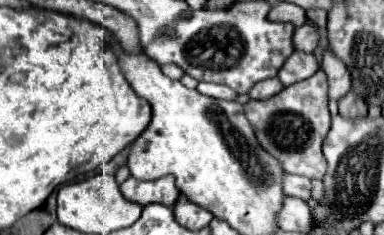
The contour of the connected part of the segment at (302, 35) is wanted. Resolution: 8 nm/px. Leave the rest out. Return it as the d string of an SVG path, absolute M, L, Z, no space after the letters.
M304 24L304 26L296 28L294 36L292 36L294 50L302 50L302 52L314 52L314 48L318 46L318 40L320 40L318 30L312 24Z

